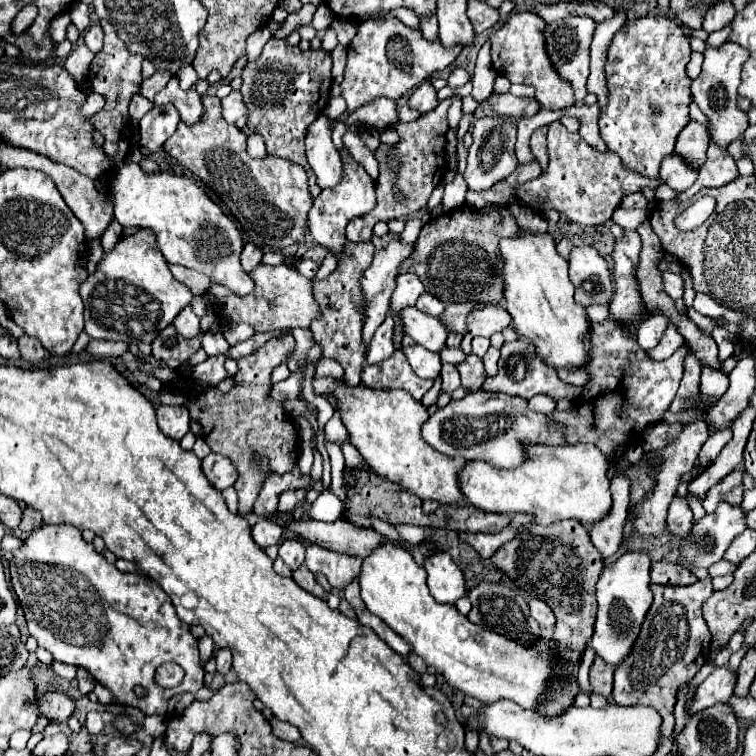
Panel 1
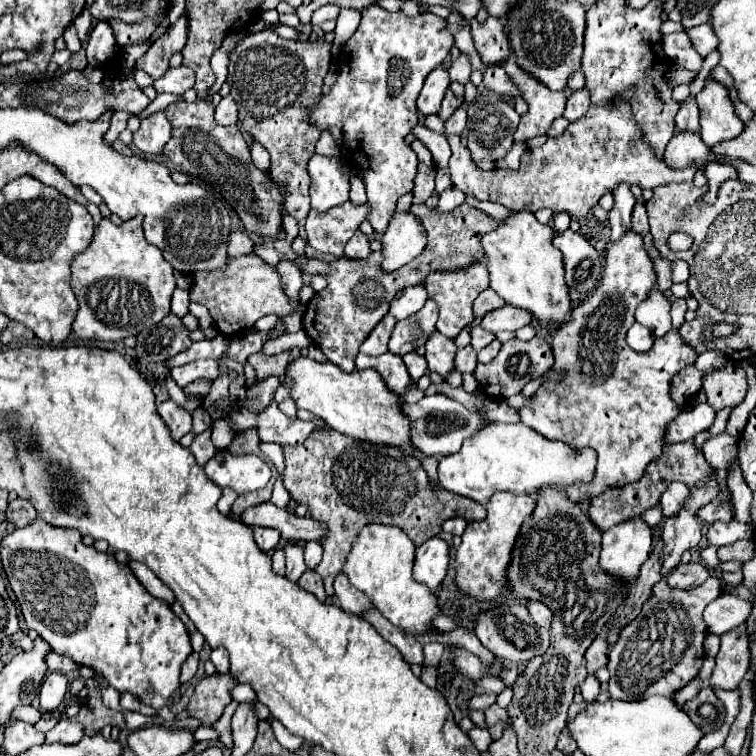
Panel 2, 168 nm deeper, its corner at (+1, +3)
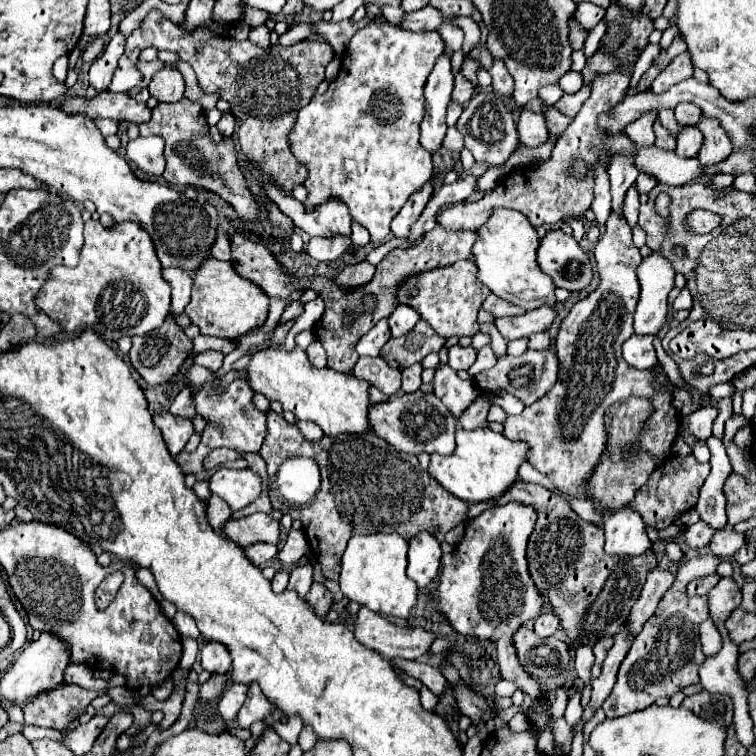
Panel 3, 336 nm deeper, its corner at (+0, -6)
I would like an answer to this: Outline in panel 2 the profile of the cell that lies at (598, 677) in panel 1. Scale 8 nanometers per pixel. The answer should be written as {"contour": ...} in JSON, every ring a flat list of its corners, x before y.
{"contour":[[600,633,594,643,586,651,586,661,588,661,588,673,596,673,600,667,608,663,608,643,604,633]]}

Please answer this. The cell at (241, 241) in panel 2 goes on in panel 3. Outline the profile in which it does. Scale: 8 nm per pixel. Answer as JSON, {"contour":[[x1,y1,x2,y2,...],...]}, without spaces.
{"contour":[[219,234,213,248,211,248,211,256,217,260,231,260,231,246,229,246,229,236]]}

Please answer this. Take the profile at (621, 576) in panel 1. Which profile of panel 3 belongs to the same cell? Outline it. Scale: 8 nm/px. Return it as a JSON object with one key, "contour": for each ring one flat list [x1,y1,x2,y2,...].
{"contour":[[625,506,605,518,605,552,609,556,639,556,651,546,645,522,635,510]]}

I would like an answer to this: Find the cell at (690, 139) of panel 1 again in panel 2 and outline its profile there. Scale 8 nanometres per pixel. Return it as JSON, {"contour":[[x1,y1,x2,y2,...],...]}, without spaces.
{"contour":[[690,97,686,99,678,113,676,113,676,127,678,131,698,131,700,129,700,123,698,123,698,105,696,101]]}

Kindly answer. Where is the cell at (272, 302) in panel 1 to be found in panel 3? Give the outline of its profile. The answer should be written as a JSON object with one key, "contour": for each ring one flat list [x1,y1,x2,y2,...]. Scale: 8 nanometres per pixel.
{"contour":[[209,258,193,274,191,302,185,308,185,312,191,318,191,322,199,326,201,334,235,340,237,336,261,326,267,320,269,296,265,296,265,292,261,292,257,284,249,284,249,280,241,280,241,276,233,272,231,262]]}

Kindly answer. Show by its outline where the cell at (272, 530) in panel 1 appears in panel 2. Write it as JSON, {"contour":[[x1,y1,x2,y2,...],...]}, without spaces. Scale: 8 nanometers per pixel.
{"contour":[[256,527,254,529,254,539,258,543,258,547,262,551,270,551,270,549,276,549,278,541,280,541,280,533,278,531,272,531,272,529,266,529,266,527]]}

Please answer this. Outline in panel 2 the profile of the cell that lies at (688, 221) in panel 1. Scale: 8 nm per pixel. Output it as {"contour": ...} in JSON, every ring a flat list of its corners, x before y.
{"contour":[[710,163,705,167,705,173,709,184,709,191,704,195,706,203,716,201,717,191,722,182,738,177,738,171,736,171,734,165,724,165,722,163]]}

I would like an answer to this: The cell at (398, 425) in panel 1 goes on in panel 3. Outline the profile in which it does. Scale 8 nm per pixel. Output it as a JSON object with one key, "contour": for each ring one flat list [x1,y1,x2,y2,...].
{"contour":[[261,348,253,354,249,366,247,366,247,372,249,372,249,382,251,382,251,388,255,392,261,392,265,394,271,402,277,400,283,404,283,410,289,410,295,414,297,420,311,420,315,422,317,426,321,426,321,430,325,432,325,436,339,436,339,434,365,434,369,432,369,390,371,390,371,384,367,380,357,380,353,374,341,374,341,372,335,372,335,370,329,370,329,368,315,368,309,360,307,360,307,354,297,348,293,352,287,352,285,348]]}

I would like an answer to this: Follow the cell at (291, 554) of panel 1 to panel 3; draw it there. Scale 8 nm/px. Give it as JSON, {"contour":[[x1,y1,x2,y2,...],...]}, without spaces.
{"contour":[[299,562,289,574,287,590,295,590,301,598,305,598,311,584,313,584,313,566,309,562]]}

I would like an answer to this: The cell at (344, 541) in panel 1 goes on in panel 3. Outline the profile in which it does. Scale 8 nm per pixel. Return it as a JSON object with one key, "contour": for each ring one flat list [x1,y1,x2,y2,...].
{"contour":[[251,514,251,516,239,518,239,520,229,520,223,526,223,532,227,534,227,538,231,538,239,546,247,548,255,542,277,544,281,526,269,514]]}

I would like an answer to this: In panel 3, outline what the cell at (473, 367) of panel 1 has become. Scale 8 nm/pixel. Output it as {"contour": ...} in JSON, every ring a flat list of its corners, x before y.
{"contour":[[451,346,449,348,449,366,455,370,469,370,475,362,475,350,471,346]]}

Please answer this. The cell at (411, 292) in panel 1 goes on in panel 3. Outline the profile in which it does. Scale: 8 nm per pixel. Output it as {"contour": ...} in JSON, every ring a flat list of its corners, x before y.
{"contour":[[399,304,395,308,395,312,389,316,389,328,391,328,391,334,397,338,397,336,403,336,407,334,409,330,413,330,413,326,417,324,421,316,417,316,417,312,413,312,413,308,409,308,407,304]]}

